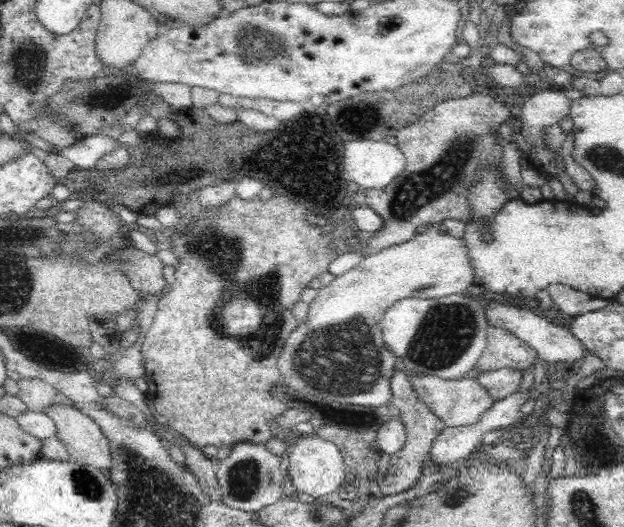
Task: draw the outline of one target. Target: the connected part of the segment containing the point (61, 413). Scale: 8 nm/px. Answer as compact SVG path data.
M51 406L46 414L55 422L56 438L67 448L71 460L109 471L113 463L112 445L95 421L69 406Z

